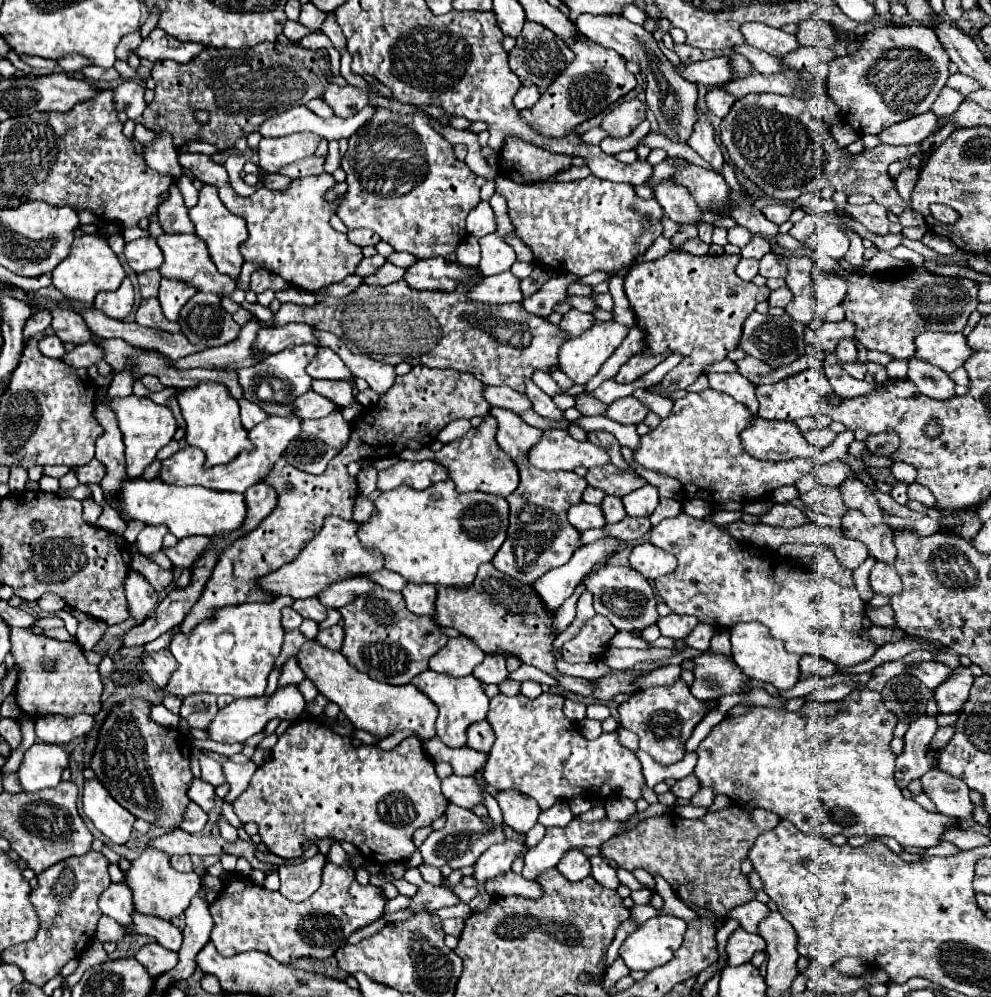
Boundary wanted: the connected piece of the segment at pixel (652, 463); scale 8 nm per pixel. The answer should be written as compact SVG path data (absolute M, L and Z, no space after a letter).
M712 388L688 394L682 400L674 400L670 416L664 418L650 434L640 438L640 446L634 450L634 460L646 470L678 480L688 500L700 498L710 506L718 506L728 500L740 504L758 502L780 486L796 484L816 468L814 458L794 458L788 462L762 462L752 458L742 448L738 436L740 430L748 426L750 418L752 414L748 408L732 400L728 394L720 394Z

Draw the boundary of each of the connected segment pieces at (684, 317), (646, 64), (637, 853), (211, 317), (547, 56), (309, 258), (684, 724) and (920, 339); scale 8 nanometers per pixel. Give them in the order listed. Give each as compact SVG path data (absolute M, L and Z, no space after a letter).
M670 250L666 256L634 266L626 274L624 290L636 316L636 326L644 332L642 354L682 354L684 360L668 372L662 382L650 386L658 396L668 398L674 390L688 388L706 368L724 360L728 352L740 346L742 324L754 312L758 302L768 300L768 286L754 286L736 276L740 254L694 256Z
M580 14L576 18L576 28L588 36L588 40L616 50L624 60L640 66L646 82L646 104L654 112L658 130L672 142L686 144L696 126L696 84L684 82L676 72L672 72L672 64L660 52L654 36L644 30L644 26L626 20L620 14Z
M740 806L708 812L700 820L676 818L674 824L672 814L654 816L640 822L630 834L624 834L622 840L610 840L608 846L600 846L600 852L624 870L632 872L634 868L644 868L650 874L660 874L680 900L704 906L718 918L724 918L730 908L754 898L754 890L742 874L740 864L746 858L752 840L756 840L760 832L774 828L778 822L780 818L772 812L744 812Z
M198 292L182 308L178 324L182 326L182 334L190 340L190 344L214 348L230 344L238 338L240 326L220 306L218 298L220 296L204 296Z
M526 22L522 28L520 38L516 40L516 46L510 50L508 54L508 64L510 70L520 78L520 80L530 80L534 86L538 86L540 90L546 90L556 76L562 74L562 70L574 60L574 52L570 50L570 46L560 40L554 32L550 32L548 28L536 24L536 22Z
M182 154L178 160L180 166L192 170L198 180L214 184L224 206L246 220L248 238L240 244L244 262L252 262L262 270L278 274L288 284L302 290L320 290L330 284L342 282L346 276L356 272L356 266L364 258L362 246L352 244L346 234L340 234L330 226L330 216L336 214L342 198L338 196L334 202L328 202L324 198L326 192L338 184L332 174L324 172L318 176L292 180L284 192L258 188L250 198L242 198L232 190L226 168L214 164L210 156Z
M680 680L674 686L652 686L632 694L628 702L618 706L618 712L620 726L638 734L640 750L650 754L658 764L670 766L686 754L684 742L690 738L694 726L706 716L706 702L696 700L686 682Z
M922 332L914 338L916 354L914 358L926 360L938 366L944 372L954 372L964 360L972 354L966 338L958 334L944 334L944 332Z

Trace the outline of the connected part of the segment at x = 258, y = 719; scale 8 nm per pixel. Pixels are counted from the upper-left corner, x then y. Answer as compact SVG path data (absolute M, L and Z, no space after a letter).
M288 684L288 686L276 688L276 692L270 694L270 696L262 694L262 696L250 696L250 698L244 698L244 700L234 700L230 706L222 708L216 714L216 720L212 720L208 734L216 742L230 742L230 744L232 742L244 742L246 738L262 732L264 726L272 718L294 722L294 720L298 720L298 716L302 712L304 712L304 696L302 696L302 692L298 690L296 684Z

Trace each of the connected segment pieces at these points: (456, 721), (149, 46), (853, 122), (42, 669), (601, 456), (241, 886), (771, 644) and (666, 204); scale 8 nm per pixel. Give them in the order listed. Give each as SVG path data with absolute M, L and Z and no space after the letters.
M426 670L422 674L418 674L412 684L416 688L420 688L440 710L438 720L436 720L436 732L438 738L450 746L450 748L462 748L466 744L466 728L474 722L480 722L486 718L488 712L488 696L482 690L482 684L472 676L462 676L462 678L454 678L454 676L446 676L434 670Z
M154 28L146 40L136 48L136 54L146 60L176 60L180 64L186 64L188 60L194 60L202 50L206 50L206 44L198 42L178 42L174 36L164 34L160 28Z
M912 24L912 26L902 26L902 28L884 26L884 28L876 28L876 30L868 32L866 36L860 38L856 52L828 62L828 68L830 68L828 82L826 82L828 96L838 104L838 108L844 114L844 120L852 126L852 128L848 128L848 124L844 124L844 120L834 122L830 126L832 138L840 146L848 146L860 138L858 134L880 134L890 124L896 124L906 118L928 112L932 108L934 100L938 98L940 90L946 84L946 78L950 74L948 64L950 64L950 58L948 58L946 50L942 48L934 30L930 30L928 26L922 26L922 24Z
M10 628L10 642L12 642L12 656L18 670L16 682L16 702L26 716L48 716L60 714L72 718L76 714L96 714L100 710L100 696L102 696L102 680L98 668L84 660L84 652L78 644L60 642L48 638L44 634L34 634L28 628Z
M548 430L542 440L530 448L528 460L546 472L572 472L578 466L604 466L608 464L608 454L596 444L574 440L566 430Z
M332 862L322 868L320 888L304 902L290 902L278 890L268 890L240 872L230 872L218 898L210 904L210 916L214 920L210 942L222 956L260 950L280 964L294 964L300 958L326 960L346 944L352 932L384 914L386 898L380 892L382 888L374 884L360 886L354 878L354 868Z
M740 622L730 628L730 642L732 642L732 658L740 666L740 670L754 680L770 682L778 690L788 690L798 682L798 654L788 654L784 642L770 636L768 628L760 622Z
M662 180L658 186L652 186L658 204L676 224L698 224L702 210L696 206L686 188L674 186L670 180Z

